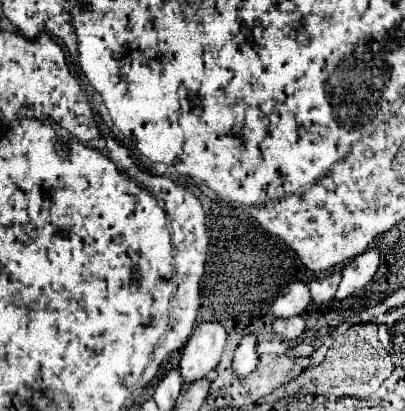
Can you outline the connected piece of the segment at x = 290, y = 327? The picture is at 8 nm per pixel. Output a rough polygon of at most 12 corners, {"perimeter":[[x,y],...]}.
{"perimeter":[[302,315],[278,319],[276,333],[286,339],[298,339],[306,329]]}

